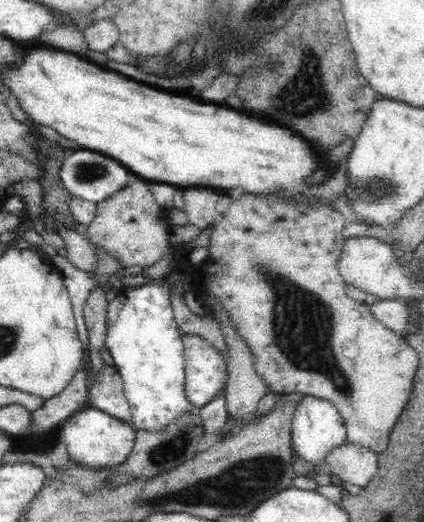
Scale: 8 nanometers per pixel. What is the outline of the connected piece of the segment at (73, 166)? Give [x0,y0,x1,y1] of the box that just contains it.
[59,149,134,204]

